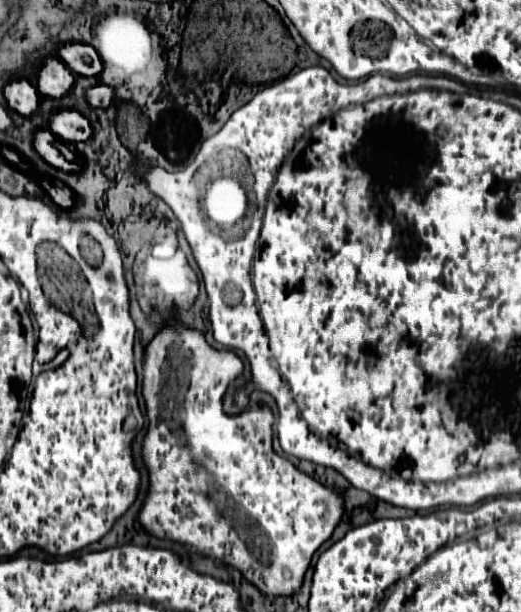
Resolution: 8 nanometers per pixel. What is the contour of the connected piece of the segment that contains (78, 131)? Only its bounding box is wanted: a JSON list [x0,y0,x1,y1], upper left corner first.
[47,110,93,142]

